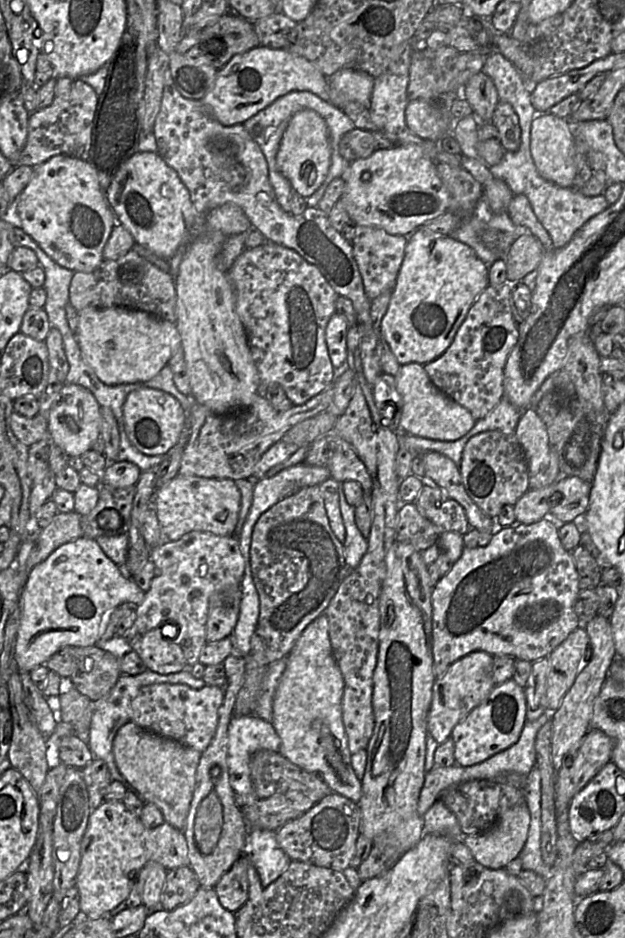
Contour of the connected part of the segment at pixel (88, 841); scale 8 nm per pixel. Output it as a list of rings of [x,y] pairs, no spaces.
[[[104,801],[91,812],[80,852],[81,860],[75,886],[79,891],[82,916],[91,920],[106,917],[111,910],[127,899],[138,873],[148,861],[158,862],[167,870],[189,866],[190,863],[183,830],[176,829],[167,822],[155,828],[146,828],[139,817],[126,809],[122,801]]]

